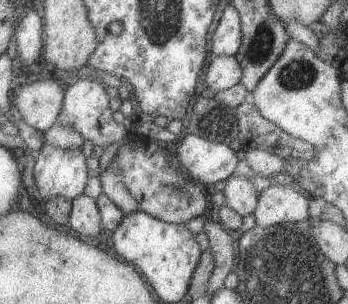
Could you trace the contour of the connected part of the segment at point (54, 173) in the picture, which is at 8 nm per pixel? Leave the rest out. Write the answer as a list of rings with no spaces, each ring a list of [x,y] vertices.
[[[46,140],[35,160],[34,181],[45,201],[52,198],[74,201],[85,193],[90,173],[81,148],[63,150]]]

